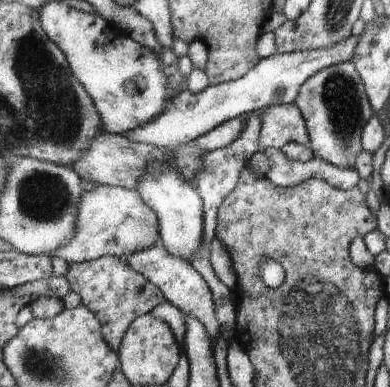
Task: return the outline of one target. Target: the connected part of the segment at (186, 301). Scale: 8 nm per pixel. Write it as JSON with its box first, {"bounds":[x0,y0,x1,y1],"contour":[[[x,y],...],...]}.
{"bounds":[121,241,222,342],"contour":[[[162,241],[154,244],[152,248],[134,252],[132,256],[122,256],[121,259],[130,268],[134,268],[136,272],[140,272],[140,274],[146,276],[148,280],[156,284],[164,293],[166,300],[175,304],[184,313],[195,316],[202,324],[205,324],[208,333],[212,336],[212,341],[216,342],[216,338],[220,336],[222,322],[219,320],[218,313],[216,312],[215,297],[212,294],[212,289],[208,281],[204,280],[204,276],[198,272],[197,268],[192,266],[191,262],[180,258],[180,256],[174,256],[162,244]]]}

